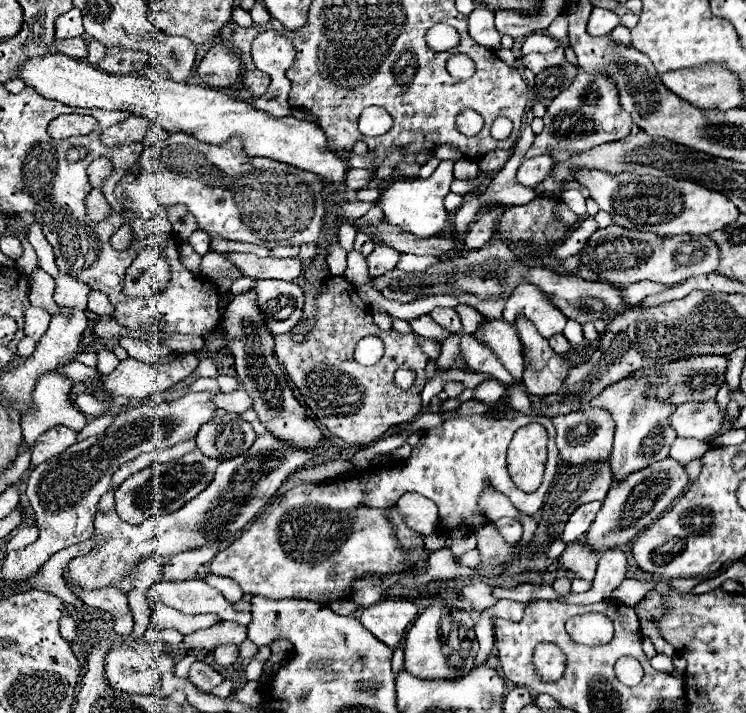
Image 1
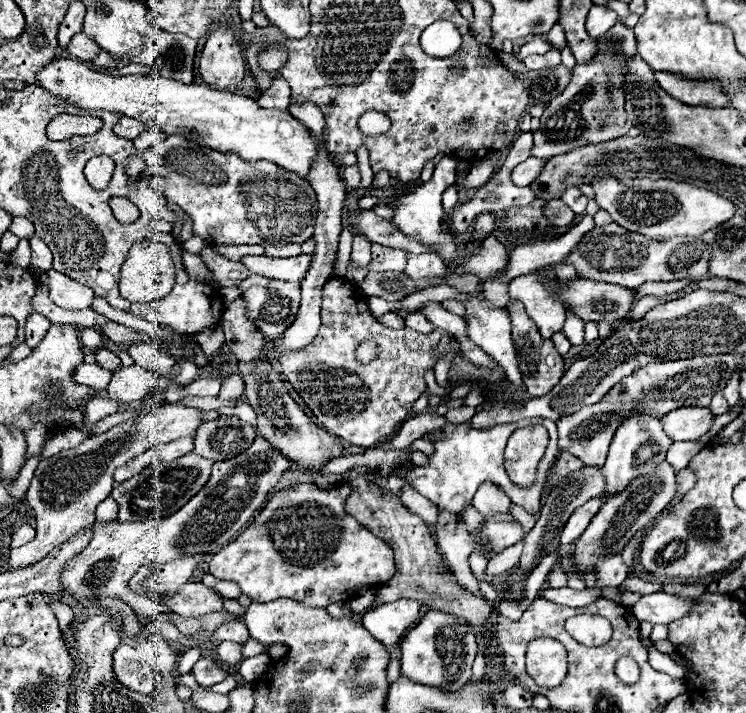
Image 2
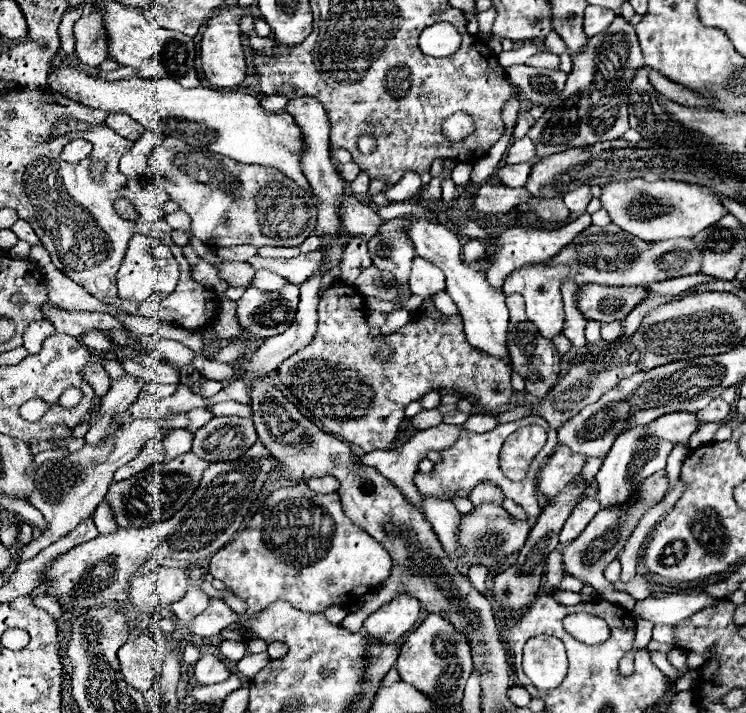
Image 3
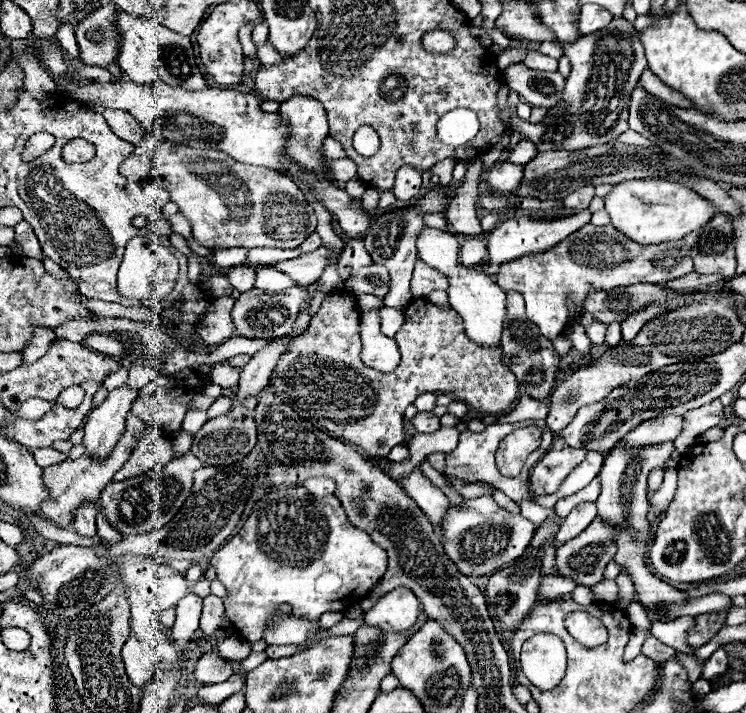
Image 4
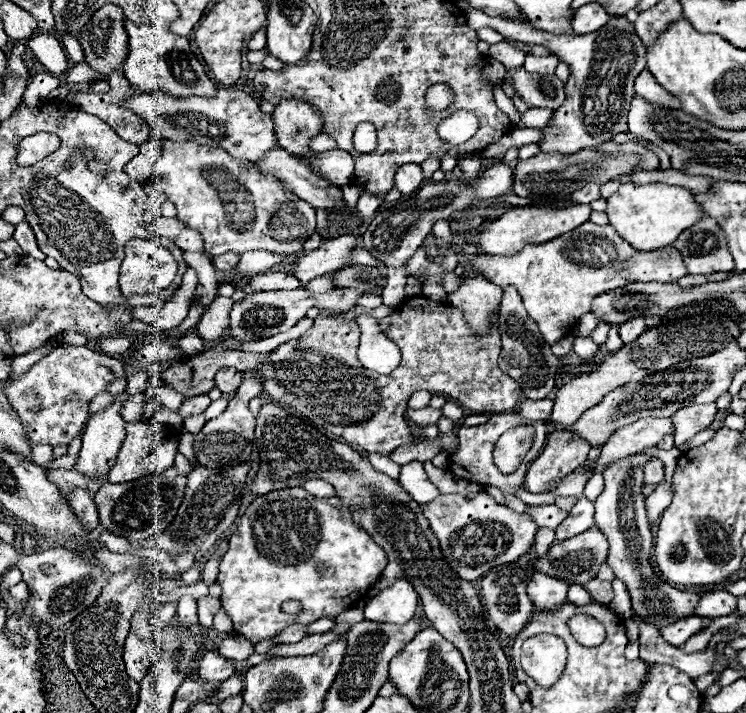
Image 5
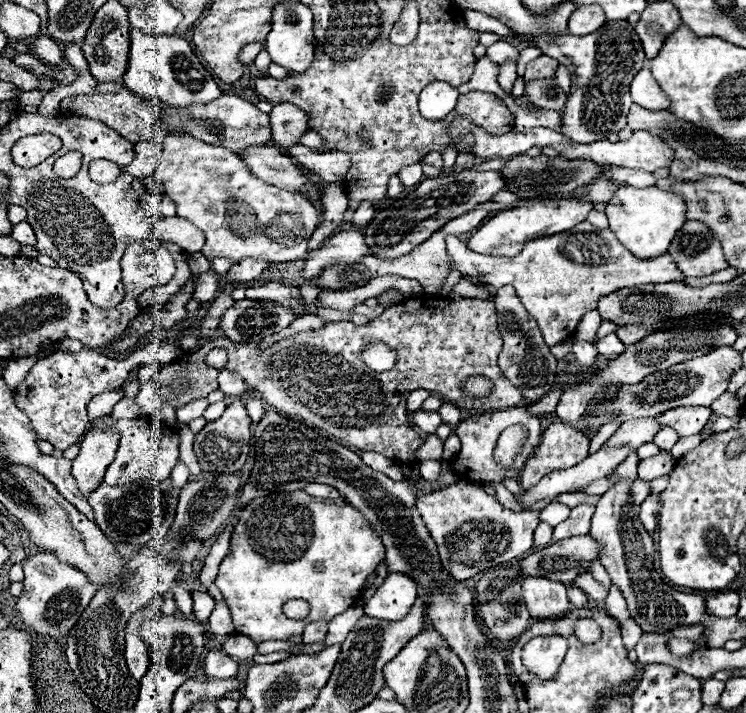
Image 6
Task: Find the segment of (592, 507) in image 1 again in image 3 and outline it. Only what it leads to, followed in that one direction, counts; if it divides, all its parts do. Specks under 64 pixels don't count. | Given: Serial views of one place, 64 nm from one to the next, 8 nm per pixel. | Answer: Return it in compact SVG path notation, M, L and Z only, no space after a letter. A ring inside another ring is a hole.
M597 498L584 499L570 514L570 518L566 520L562 532L560 532L560 544L568 546L572 540L576 540L576 536L580 536L580 532L588 526L588 522L592 520L592 516L601 509L600 502Z

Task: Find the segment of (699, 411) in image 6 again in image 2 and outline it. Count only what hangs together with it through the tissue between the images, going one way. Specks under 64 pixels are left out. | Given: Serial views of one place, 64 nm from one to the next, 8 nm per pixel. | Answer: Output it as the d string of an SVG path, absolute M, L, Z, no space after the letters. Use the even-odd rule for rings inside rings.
M716 392L716 396L710 402L710 408L712 408L714 414L726 414L726 412L730 412L730 406L728 406L728 402L724 398L724 392Z

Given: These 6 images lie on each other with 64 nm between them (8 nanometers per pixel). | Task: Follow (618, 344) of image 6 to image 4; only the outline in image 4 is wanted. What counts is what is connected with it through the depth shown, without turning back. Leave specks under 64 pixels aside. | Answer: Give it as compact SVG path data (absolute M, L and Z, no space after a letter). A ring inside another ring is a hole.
M613 322L608 325L606 329L606 342L610 348L618 346L622 340L621 335L621 324L618 322Z

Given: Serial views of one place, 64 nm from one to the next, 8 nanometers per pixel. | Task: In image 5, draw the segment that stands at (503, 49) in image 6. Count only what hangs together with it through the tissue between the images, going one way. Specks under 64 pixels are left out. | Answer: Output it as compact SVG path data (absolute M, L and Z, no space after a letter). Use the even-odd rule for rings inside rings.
M498 42L490 46L490 58L502 62L506 68L514 68L514 66L522 66L524 64L524 52L512 48L508 42Z

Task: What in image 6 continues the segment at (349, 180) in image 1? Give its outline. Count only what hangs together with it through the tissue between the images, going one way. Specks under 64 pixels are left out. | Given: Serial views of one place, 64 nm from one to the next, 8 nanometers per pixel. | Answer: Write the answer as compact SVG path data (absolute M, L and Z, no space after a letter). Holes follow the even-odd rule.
M292 146L286 150L296 162L300 162L304 168L312 170L314 174L320 174L322 182L334 182L342 184L344 176L348 174L350 168L350 156L338 150L328 150L328 152L318 152L310 150L306 146Z

